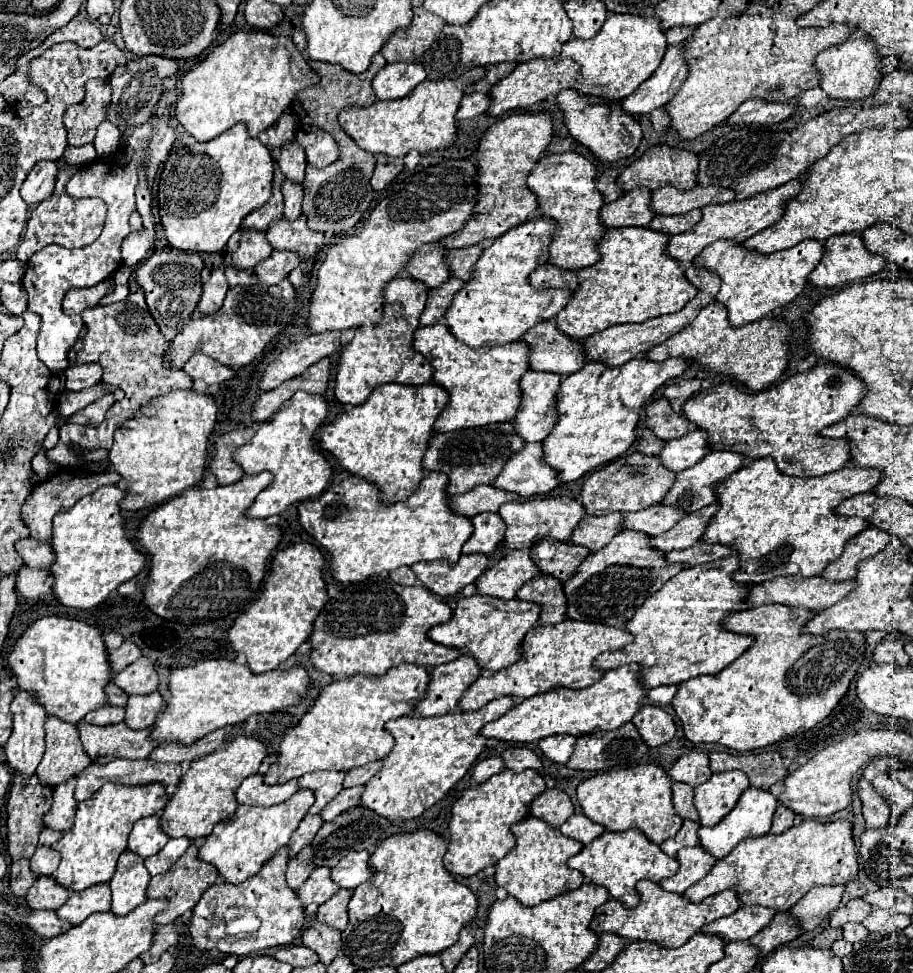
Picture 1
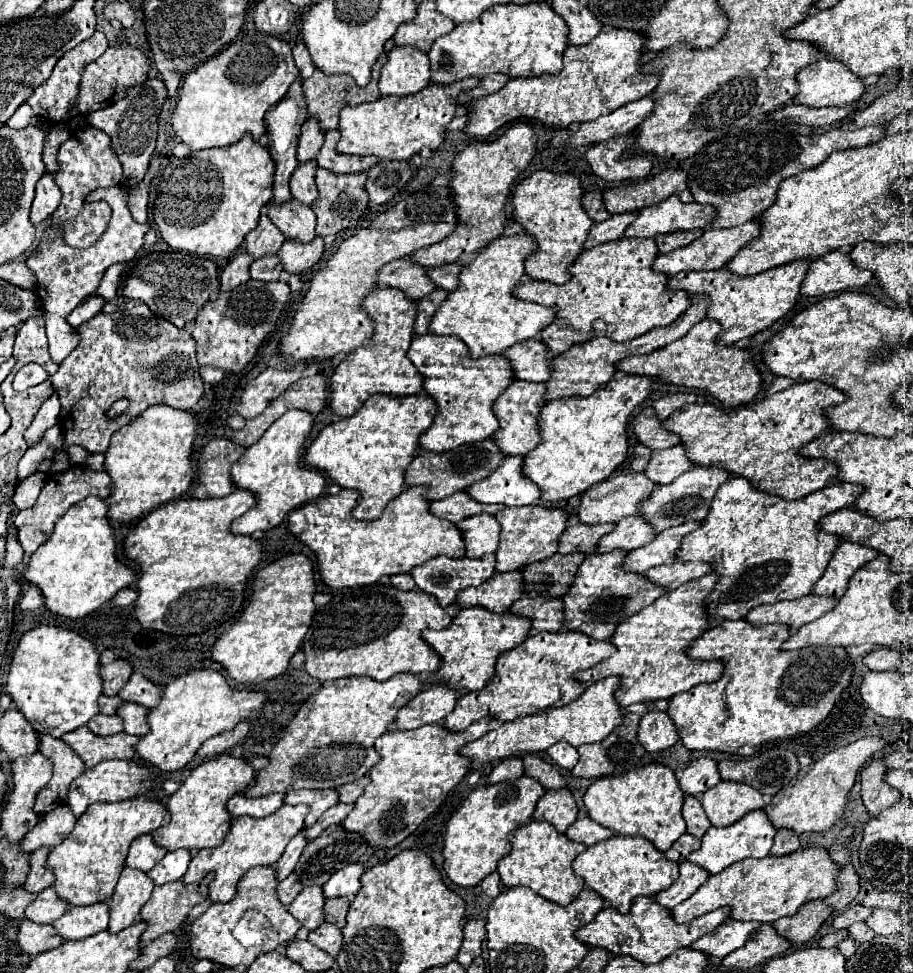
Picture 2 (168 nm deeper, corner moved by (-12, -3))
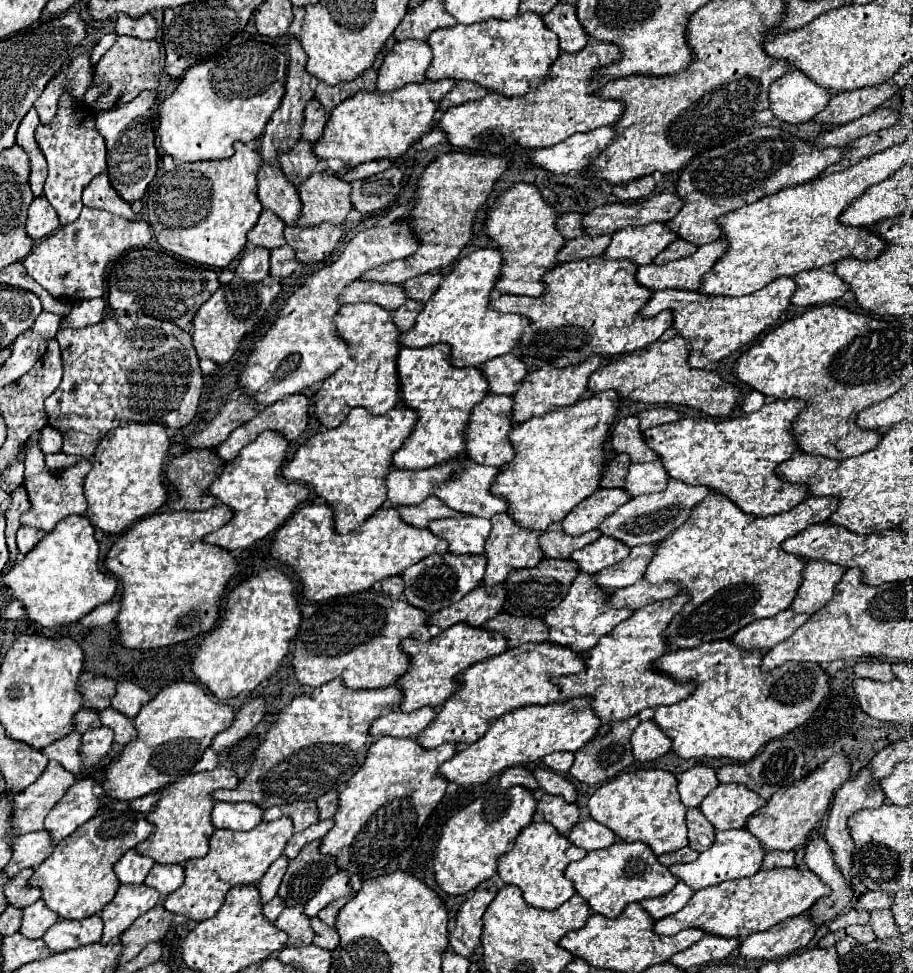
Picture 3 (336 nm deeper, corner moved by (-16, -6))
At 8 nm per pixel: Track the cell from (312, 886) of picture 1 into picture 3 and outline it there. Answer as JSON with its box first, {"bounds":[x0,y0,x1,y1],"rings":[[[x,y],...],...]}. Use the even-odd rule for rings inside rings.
{"bounds":[276,905,314,947],"rings":[[[304,905],[286,907],[276,919],[276,925],[288,933],[288,945],[294,945],[294,947],[310,945],[314,939],[310,917],[304,913]]]}

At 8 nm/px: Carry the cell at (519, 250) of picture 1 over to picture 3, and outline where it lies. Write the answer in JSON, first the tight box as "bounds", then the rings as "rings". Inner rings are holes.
{"bounds":[400,247,530,367],"rings":[[[486,247],[478,249],[458,261],[454,271],[444,277],[442,285],[436,291],[422,313],[418,315],[412,331],[402,333],[400,343],[404,347],[426,347],[434,343],[448,343],[452,347],[452,365],[456,367],[478,367],[498,355],[510,353],[520,335],[530,325],[524,315],[500,313],[490,309],[490,293],[496,289],[500,271],[504,267],[504,257],[500,249]]]}

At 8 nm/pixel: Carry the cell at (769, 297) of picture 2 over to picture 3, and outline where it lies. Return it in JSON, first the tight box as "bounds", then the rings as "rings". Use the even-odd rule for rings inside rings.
{"bounds":[642,277,796,367],"rings":[[[778,277],[770,281],[756,293],[744,297],[720,297],[720,295],[700,295],[700,291],[684,289],[662,289],[652,295],[642,315],[652,317],[664,309],[674,313],[674,329],[689,343],[690,365],[706,367],[734,353],[736,349],[752,343],[762,331],[774,325],[780,315],[788,309],[792,293],[796,291],[796,281],[792,277]]]}

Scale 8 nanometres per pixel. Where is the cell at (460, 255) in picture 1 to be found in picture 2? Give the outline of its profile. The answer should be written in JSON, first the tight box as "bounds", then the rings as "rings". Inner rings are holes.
{"bounds":[426,264,462,292],"rings":[[[442,264],[442,266],[430,268],[426,274],[428,274],[428,278],[432,280],[432,284],[436,288],[452,292],[452,288],[458,286],[460,270],[462,270],[462,266],[458,266],[458,264]]]}

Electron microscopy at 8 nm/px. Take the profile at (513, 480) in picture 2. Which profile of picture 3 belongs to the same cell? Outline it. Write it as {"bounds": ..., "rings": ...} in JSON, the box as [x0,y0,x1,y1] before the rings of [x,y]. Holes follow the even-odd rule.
{"bounds":[436,463,510,519],"rings":[[[470,463],[468,467],[464,467],[464,471],[460,471],[460,475],[456,475],[456,479],[444,483],[444,487],[436,491],[436,497],[444,499],[444,503],[448,503],[448,507],[456,511],[490,519],[492,515],[504,513],[510,507],[508,503],[504,503],[504,499],[490,491],[498,475],[498,467]]]}

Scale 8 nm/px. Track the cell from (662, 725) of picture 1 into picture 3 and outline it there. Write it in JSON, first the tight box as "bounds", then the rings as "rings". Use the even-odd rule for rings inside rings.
{"bounds":[630,721,672,761],"rings":[[[652,721],[640,723],[630,743],[636,761],[654,761],[672,749],[672,739],[668,739],[668,735],[664,735],[664,731]]]}

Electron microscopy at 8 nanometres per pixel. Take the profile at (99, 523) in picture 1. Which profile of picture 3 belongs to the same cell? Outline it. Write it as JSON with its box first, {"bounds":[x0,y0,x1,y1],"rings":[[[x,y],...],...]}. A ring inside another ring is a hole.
{"bounds":[2,515,118,627],"rings":[[[68,515],[52,533],[48,533],[24,561],[10,567],[2,581],[20,599],[32,621],[42,627],[64,625],[82,619],[92,609],[108,603],[116,591],[118,581],[100,569],[100,547],[94,537],[94,525],[84,515]]]}

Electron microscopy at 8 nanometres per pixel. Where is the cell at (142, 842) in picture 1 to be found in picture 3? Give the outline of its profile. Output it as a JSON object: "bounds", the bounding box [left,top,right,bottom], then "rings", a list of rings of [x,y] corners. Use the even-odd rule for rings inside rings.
{"bounds":[114,849,154,883],"rings":[[[130,849],[114,865],[114,871],[120,883],[144,883],[148,871],[154,867],[154,859],[140,855],[136,849]]]}

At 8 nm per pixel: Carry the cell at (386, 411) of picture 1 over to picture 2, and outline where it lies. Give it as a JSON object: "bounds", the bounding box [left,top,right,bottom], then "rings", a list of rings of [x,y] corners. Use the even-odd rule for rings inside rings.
{"bounds":[304,394,436,520],"rings":[[[384,394],[370,396],[356,410],[354,416],[342,418],[320,430],[320,434],[312,440],[312,444],[308,446],[308,450],[304,454],[304,464],[328,474],[330,480],[334,484],[338,484],[340,488],[356,490],[360,494],[360,502],[352,510],[352,518],[374,520],[384,512],[386,504],[404,490],[404,470],[408,468],[412,458],[420,452],[420,448],[418,448],[420,432],[428,430],[428,426],[432,426],[434,414],[436,414],[436,404],[426,394],[404,396],[404,398],[392,398],[392,396],[384,396]]]}

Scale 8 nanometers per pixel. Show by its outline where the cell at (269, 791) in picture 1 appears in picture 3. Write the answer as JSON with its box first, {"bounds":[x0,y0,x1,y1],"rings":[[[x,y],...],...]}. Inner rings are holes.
{"bounds":[212,801,264,831],"rings":[[[216,801],[212,811],[212,823],[216,829],[234,829],[234,831],[250,831],[260,825],[264,809],[256,803],[224,803]]]}

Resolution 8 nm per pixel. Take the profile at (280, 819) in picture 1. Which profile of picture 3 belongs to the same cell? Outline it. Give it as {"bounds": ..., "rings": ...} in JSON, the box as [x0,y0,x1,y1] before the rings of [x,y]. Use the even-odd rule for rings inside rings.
{"bounds":[164,817,294,921],"rings":[[[280,817],[276,821],[264,821],[252,831],[232,831],[218,829],[212,835],[210,851],[206,857],[190,859],[184,863],[186,881],[180,889],[170,893],[164,901],[164,907],[178,915],[188,915],[194,921],[204,921],[214,917],[214,913],[224,905],[226,893],[240,883],[258,883],[268,871],[268,867],[282,855],[288,839],[294,835],[294,823],[290,817]]]}

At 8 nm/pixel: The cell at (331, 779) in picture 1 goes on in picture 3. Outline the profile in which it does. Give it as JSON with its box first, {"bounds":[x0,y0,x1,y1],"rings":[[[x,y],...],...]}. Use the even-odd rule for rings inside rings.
{"bounds":[264,801,318,831],"rings":[[[296,801],[296,803],[288,803],[288,805],[274,805],[274,807],[266,809],[264,821],[274,821],[284,815],[292,817],[296,831],[304,831],[306,827],[310,827],[312,823],[318,821],[318,805],[316,805],[316,801]]]}

